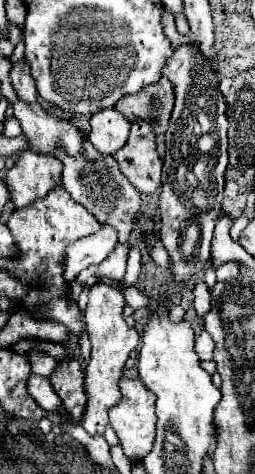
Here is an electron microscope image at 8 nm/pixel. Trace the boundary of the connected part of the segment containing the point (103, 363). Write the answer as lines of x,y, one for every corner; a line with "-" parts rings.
96,283
90,289
88,297
90,297
90,301
84,311
84,323
86,323
86,331
90,335
90,341
92,341
92,359
88,361
88,365
84,369
84,387
86,387
88,403
86,403
82,427
90,435
104,435
104,429
108,425
108,411
122,399
118,383
122,379
124,365
130,357
130,351
134,351
138,347
140,335
136,329
132,329
124,323
122,307
126,303
124,303
122,291
118,291
110,285
104,285
104,283

